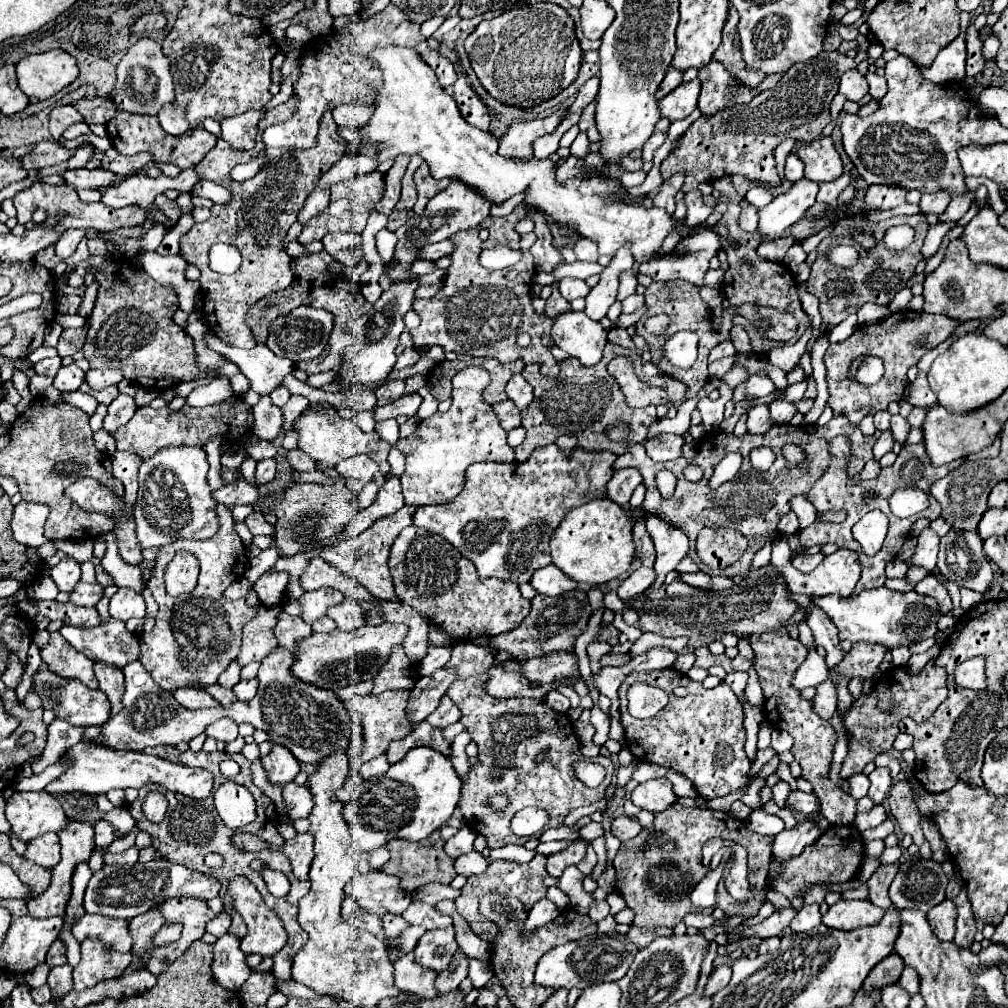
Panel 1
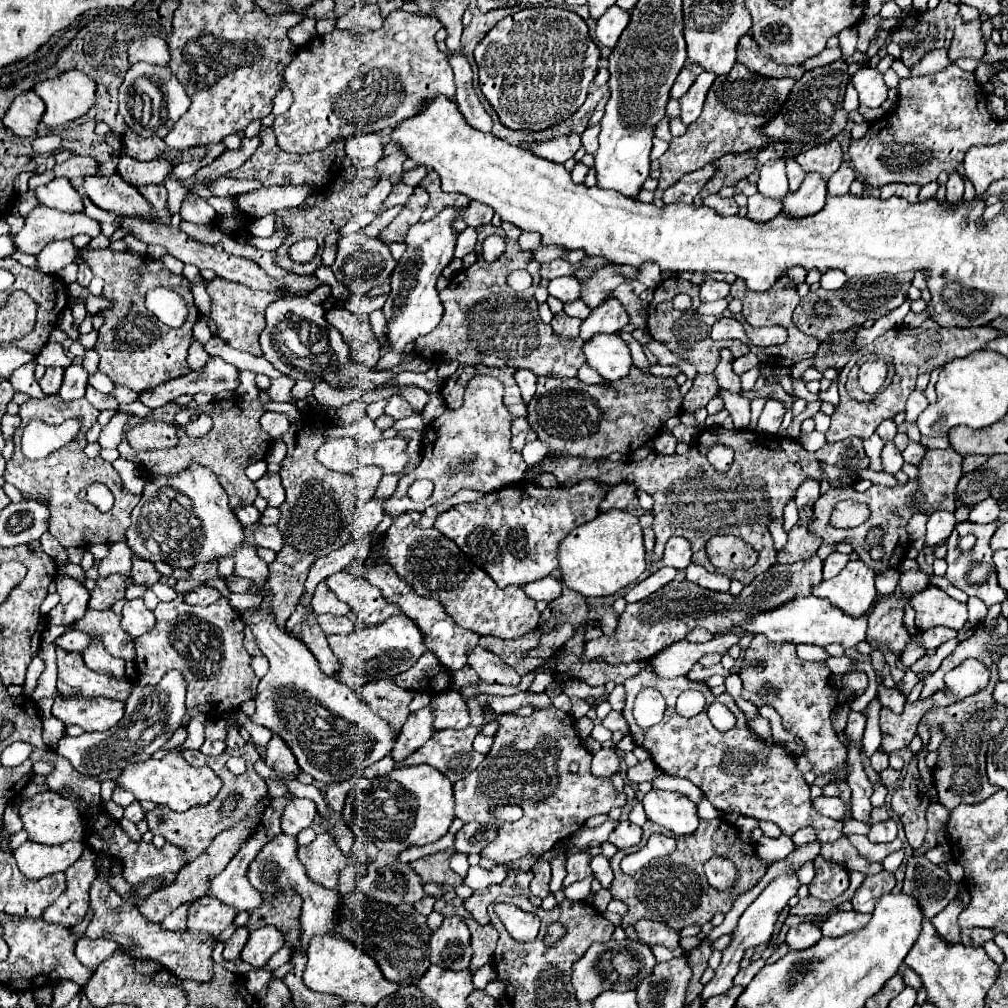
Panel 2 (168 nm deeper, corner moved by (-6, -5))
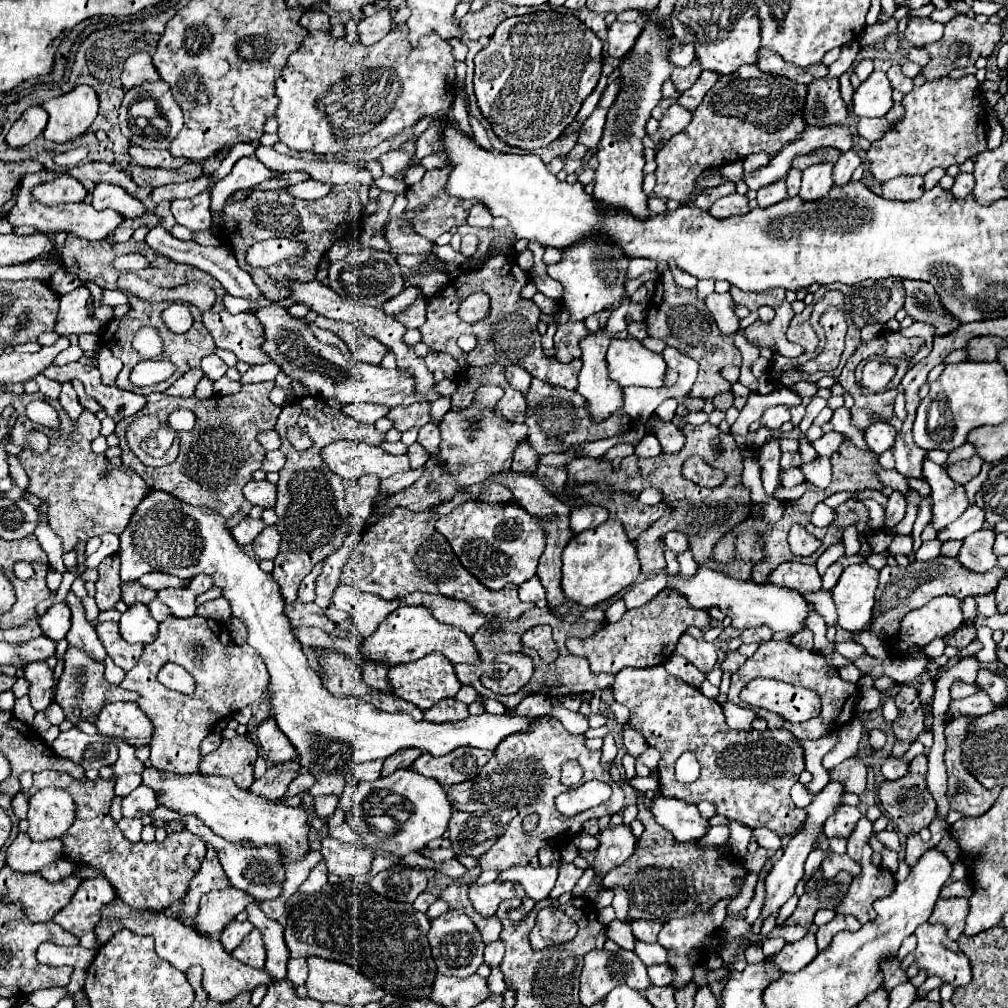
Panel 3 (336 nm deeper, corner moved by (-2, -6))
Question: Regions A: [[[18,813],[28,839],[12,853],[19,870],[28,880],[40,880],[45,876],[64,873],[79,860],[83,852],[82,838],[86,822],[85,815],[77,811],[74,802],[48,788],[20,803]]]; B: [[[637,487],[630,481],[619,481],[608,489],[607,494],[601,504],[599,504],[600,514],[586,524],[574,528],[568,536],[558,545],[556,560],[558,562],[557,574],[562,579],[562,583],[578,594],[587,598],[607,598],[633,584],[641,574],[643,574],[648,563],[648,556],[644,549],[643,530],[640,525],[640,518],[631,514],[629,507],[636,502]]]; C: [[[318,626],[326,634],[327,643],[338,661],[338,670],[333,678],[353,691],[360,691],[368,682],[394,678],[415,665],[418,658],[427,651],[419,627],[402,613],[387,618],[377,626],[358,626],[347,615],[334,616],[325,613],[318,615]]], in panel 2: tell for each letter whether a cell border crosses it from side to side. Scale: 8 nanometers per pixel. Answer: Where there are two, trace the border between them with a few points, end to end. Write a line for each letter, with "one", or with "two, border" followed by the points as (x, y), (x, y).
A: two, border (27, 839), (51, 845), (62, 843), (69, 839), (81, 841)
B: two, border (628, 509), (611, 508), (600, 512)
C: two, border (357, 625), (349, 632), (326, 635)

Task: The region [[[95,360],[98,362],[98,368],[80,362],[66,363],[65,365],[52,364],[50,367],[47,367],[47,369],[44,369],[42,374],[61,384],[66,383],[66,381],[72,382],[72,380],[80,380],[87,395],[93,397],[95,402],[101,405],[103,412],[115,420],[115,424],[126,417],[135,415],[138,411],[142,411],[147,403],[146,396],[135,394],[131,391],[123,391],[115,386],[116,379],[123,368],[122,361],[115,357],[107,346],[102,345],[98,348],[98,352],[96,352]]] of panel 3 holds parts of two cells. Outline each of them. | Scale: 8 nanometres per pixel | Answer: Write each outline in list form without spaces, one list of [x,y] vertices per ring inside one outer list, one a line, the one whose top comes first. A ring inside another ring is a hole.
[[[100,346],[96,352],[100,379],[104,385],[115,386],[116,379],[123,368],[122,361],[115,357],[107,346]]]
[[[84,363],[52,364],[44,369],[42,374],[61,384],[66,381],[80,380],[87,395],[101,405],[103,412],[115,420],[115,424],[142,411],[147,403],[146,396],[123,391],[116,386],[104,385],[100,379],[99,368]]]

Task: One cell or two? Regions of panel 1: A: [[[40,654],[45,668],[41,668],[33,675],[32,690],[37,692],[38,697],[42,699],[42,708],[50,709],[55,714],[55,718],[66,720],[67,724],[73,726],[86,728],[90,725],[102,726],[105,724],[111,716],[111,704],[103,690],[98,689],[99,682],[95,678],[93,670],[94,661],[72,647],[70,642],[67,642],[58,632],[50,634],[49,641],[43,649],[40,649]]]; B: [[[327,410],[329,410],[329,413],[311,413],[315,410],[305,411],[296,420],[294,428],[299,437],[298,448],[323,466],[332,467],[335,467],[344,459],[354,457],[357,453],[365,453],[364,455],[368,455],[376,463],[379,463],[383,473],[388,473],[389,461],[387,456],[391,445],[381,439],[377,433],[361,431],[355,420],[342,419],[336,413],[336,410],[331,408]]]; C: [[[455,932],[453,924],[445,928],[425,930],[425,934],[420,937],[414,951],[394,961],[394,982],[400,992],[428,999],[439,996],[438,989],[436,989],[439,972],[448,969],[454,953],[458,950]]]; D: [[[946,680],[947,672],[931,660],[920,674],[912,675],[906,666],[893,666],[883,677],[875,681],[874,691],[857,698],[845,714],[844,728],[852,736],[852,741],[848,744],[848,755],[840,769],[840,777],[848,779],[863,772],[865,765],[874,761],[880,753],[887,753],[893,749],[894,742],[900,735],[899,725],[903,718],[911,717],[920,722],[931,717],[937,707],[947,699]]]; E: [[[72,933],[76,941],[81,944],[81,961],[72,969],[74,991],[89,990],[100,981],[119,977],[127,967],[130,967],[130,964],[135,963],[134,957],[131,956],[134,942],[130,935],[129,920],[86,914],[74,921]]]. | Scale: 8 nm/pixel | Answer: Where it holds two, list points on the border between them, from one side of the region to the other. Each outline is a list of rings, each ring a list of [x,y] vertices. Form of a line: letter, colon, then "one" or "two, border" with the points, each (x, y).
A: two, border (44, 668), (58, 676), (77, 679), (91, 688), (97, 689)
B: one
C: two, border (413, 952), (413, 957), (416, 961), (438, 972)
D: one
E: two, border (80, 942), (88, 937), (99, 937), (107, 947), (124, 953), (130, 952)

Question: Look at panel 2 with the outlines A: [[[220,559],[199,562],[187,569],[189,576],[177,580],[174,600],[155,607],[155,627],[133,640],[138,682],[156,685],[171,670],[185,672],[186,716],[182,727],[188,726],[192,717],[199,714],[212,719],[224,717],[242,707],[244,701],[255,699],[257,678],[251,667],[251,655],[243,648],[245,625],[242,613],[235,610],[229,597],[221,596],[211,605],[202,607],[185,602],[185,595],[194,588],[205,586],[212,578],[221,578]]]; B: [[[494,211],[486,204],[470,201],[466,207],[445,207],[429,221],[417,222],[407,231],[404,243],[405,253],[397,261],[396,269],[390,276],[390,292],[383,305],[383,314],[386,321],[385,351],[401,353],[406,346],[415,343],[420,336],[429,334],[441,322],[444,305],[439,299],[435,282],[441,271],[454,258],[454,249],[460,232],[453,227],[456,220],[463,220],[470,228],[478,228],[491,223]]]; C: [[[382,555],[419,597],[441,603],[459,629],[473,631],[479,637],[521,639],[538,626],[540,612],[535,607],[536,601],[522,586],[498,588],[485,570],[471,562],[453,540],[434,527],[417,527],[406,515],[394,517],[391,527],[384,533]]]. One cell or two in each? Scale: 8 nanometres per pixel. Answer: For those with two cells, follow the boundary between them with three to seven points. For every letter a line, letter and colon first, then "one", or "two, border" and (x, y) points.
A: one
B: one
C: one

